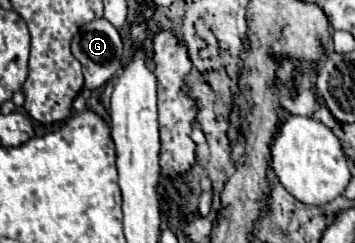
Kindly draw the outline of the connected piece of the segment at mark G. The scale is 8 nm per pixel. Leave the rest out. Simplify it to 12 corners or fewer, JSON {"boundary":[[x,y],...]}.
{"boundary":[[106,18],[80,26],[72,54],[84,86],[122,68],[120,32]]}

